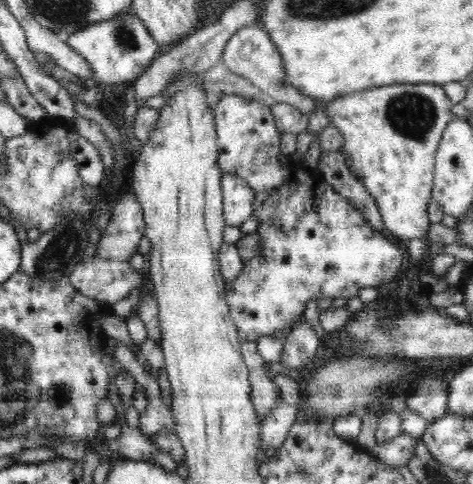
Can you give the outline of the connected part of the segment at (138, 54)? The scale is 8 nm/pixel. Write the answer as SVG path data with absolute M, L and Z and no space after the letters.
M122 13L122 16L116 16L112 20L94 22L72 34L67 43L88 61L94 75L93 84L96 85L134 81L160 52L158 43L154 41L153 35L143 26L136 13Z

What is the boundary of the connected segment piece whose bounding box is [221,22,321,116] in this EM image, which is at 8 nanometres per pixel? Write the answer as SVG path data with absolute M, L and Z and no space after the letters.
M259 22L250 24L244 29L235 33L230 41L226 42L222 52L221 61L234 72L240 74L244 78L249 78L253 84L260 89L260 92L266 96L270 96L273 101L270 103L287 103L294 105L300 112L309 116L321 107L321 103L314 101L310 97L302 93L298 93L291 84L287 84L285 80L285 72L282 66L281 54L278 52L277 46L271 41L270 35L262 28Z

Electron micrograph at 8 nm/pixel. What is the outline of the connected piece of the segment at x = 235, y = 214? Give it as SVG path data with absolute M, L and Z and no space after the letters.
M226 173L221 180L223 217L228 226L241 226L253 216L254 191L236 174Z

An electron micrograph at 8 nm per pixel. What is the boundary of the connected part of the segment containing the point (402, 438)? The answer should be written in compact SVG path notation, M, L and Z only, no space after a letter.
M403 433L389 442L377 443L370 454L387 466L407 466L418 442L420 439Z

